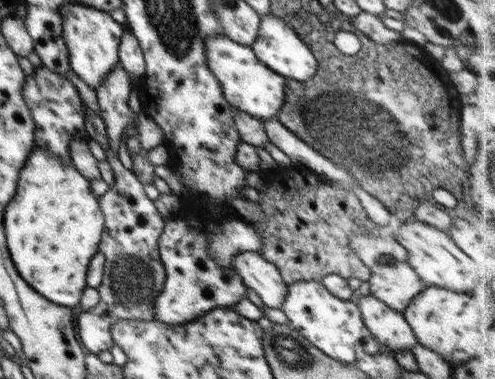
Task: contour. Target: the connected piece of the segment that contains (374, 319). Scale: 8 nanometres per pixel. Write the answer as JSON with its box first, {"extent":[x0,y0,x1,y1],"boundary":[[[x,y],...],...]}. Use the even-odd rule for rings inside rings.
{"extent":[356,294,419,354],"boundary":[[[371,294],[361,296],[356,304],[365,327],[373,334],[373,339],[385,345],[391,353],[396,354],[399,349],[413,350],[415,344],[419,343],[401,312]]]}

